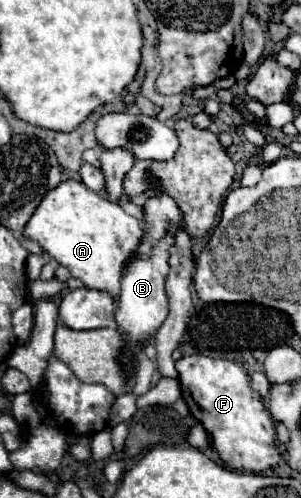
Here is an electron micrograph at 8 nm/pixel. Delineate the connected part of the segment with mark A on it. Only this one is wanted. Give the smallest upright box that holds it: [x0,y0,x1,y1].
[24,179,144,297]

